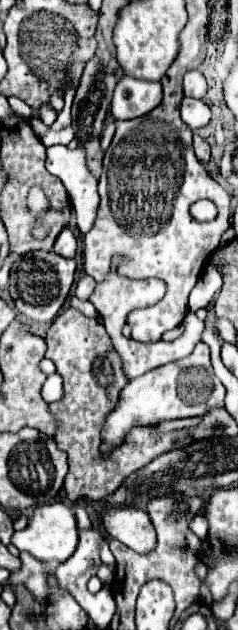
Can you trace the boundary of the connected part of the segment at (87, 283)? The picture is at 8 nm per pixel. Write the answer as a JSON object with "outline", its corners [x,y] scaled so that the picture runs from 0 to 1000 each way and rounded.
{"outline":[[[378,437],[336,440],[336,446],[328,446],[328,452],[319,452],[319,471],[345,475],[345,478],[370,478],[370,471],[378,471],[387,462],[395,462],[395,456],[403,456],[403,446],[395,446]]]}

